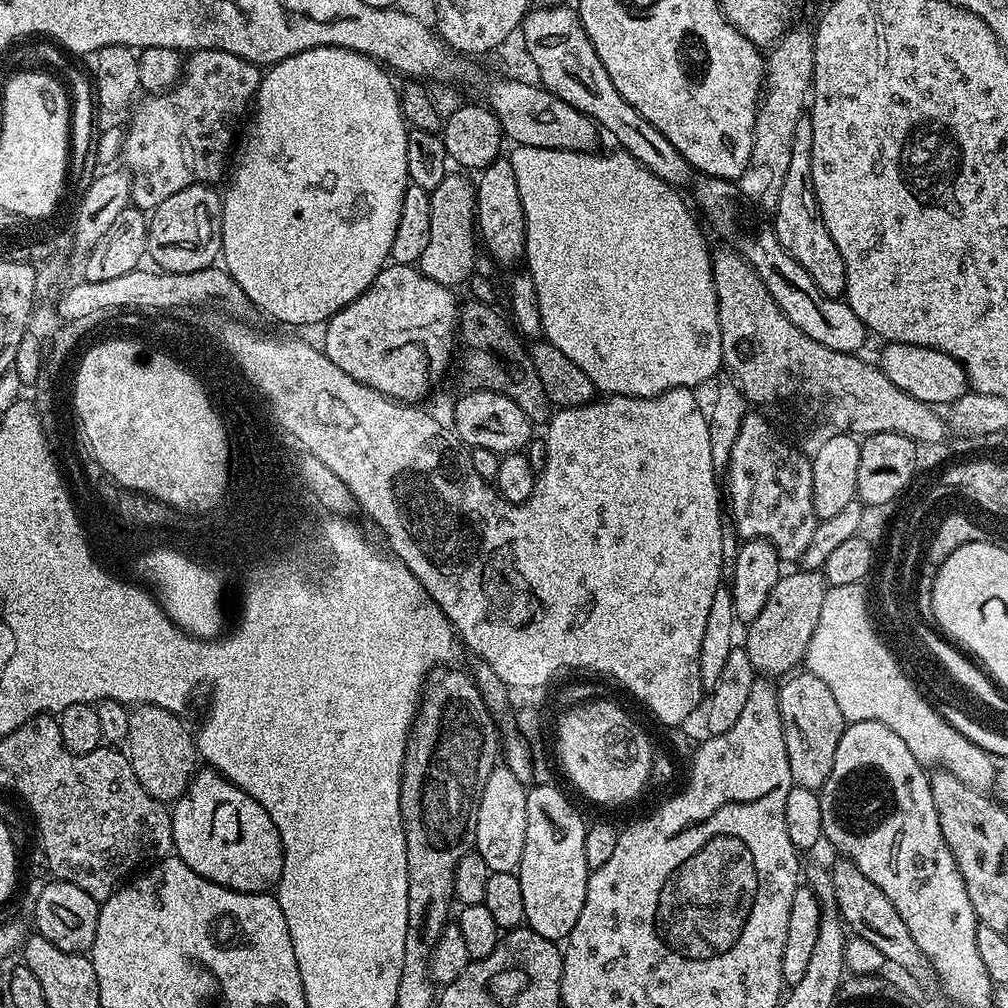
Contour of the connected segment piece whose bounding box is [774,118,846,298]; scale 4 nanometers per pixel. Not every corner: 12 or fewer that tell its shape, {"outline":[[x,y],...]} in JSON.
{"outline":[[800,119],[774,209],[782,246],[822,294],[846,266],[814,194],[812,121]]}

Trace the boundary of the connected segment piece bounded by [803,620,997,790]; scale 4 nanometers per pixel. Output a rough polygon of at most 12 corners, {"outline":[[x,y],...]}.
{"outline":[[856,620],[814,626],[807,671],[845,721],[882,722],[920,764],[991,789],[993,757]]}

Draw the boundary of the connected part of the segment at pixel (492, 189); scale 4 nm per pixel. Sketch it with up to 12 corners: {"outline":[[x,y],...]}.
{"outline":[[511,159],[475,177],[479,239],[500,264],[525,259]]}

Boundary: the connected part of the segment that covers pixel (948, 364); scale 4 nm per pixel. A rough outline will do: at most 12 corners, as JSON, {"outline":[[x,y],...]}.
{"outline":[[883,345],[880,371],[910,398],[951,406],[970,390],[950,354]]}

